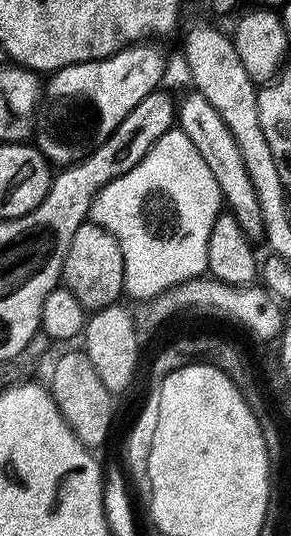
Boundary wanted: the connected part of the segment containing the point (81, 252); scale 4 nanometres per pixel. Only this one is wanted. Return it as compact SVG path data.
M85 221L78 233L74 233L74 241L70 241L70 249L66 253L62 283L70 293L74 293L74 297L78 297L85 309L110 307L119 300L116 298L121 298L124 289L122 249L105 227Z

